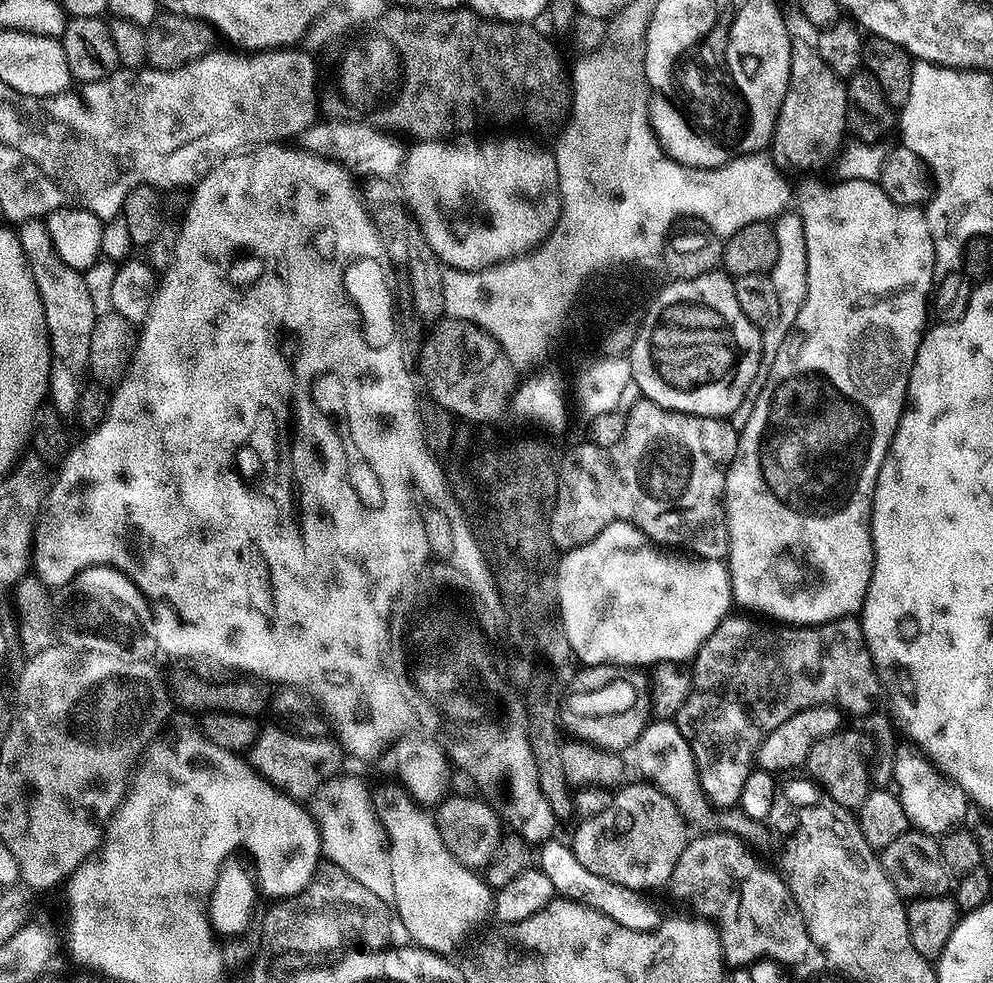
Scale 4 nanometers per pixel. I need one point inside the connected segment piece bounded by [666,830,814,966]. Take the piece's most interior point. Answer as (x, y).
(757, 918)

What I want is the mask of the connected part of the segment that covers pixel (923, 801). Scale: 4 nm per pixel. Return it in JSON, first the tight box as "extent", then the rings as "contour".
{"extent":[892,747,970,837],"contour":[[[897,747],[892,784],[898,789],[909,825],[917,832],[925,832],[927,836],[943,837],[957,826],[965,823],[965,816],[970,807],[969,798],[919,748],[907,747]]]}

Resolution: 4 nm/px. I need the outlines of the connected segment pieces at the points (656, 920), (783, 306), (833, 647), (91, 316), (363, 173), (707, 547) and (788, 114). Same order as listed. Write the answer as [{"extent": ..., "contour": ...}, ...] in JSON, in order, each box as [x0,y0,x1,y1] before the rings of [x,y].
[{"extent":[536,838,663,932],"contour":[[[553,838],[539,847],[536,854],[536,864],[541,872],[550,879],[556,893],[563,899],[578,901],[588,908],[596,909],[612,918],[619,925],[635,932],[650,932],[655,930],[663,921],[663,914],[660,914],[659,906],[654,902],[653,895],[649,893],[632,890],[618,883],[609,882],[598,874],[593,874],[578,861],[577,856],[572,852],[567,843],[558,842]]]},{"extent":[756,210,806,385],"contour":[[[785,210],[774,221],[778,238],[778,262],[774,262],[771,270],[774,290],[778,294],[778,318],[768,328],[763,329],[764,345],[762,358],[758,366],[756,384],[762,385],[768,377],[768,367],[774,362],[774,354],[778,354],[778,346],[786,338],[786,334],[794,326],[794,318],[798,318],[798,310],[802,310],[802,302],[806,298],[806,230],[799,211]]]},{"extent":[674,614,878,805],"contour":[[[729,614],[698,649],[690,671],[692,692],[682,710],[678,710],[674,722],[692,747],[700,785],[713,805],[739,805],[742,786],[754,771],[756,751],[775,728],[786,722],[786,718],[805,712],[807,708],[817,708],[819,704],[831,704],[841,713],[848,715],[849,712],[863,718],[873,711],[876,688],[878,692],[876,668],[856,616],[843,616],[825,624],[793,626],[765,622],[748,614]]]},{"extent":[16,219,98,416],"contour":[[[41,219],[19,225],[16,233],[22,246],[25,265],[38,286],[46,316],[52,358],[48,375],[50,403],[60,415],[70,416],[75,413],[78,398],[88,380],[90,337],[98,309],[94,306],[92,292],[85,280],[87,277],[66,266],[62,258],[58,258],[48,227]]]},{"extent":[298,118,406,178],"contour":[[[328,118],[328,121],[317,122],[306,129],[298,138],[299,147],[315,156],[333,160],[341,164],[344,169],[351,172],[356,178],[371,178],[382,176],[392,178],[404,166],[406,144],[403,144],[399,135],[385,129],[376,128],[359,120],[337,120]]]},{"extent":[548,398,740,560],"contour":[[[640,398],[637,404],[626,412],[626,430],[622,430],[622,438],[614,442],[614,446],[598,446],[591,442],[576,444],[561,460],[558,460],[558,471],[556,474],[556,501],[552,507],[552,515],[548,518],[548,536],[552,540],[552,545],[557,550],[567,550],[577,548],[590,538],[602,534],[610,522],[630,522],[638,530],[642,530],[650,537],[653,544],[663,546],[668,550],[679,550],[684,554],[691,554],[693,557],[702,560],[724,560],[728,555],[730,546],[730,534],[728,533],[728,519],[724,513],[724,491],[726,490],[726,474],[728,468],[732,465],[732,460],[736,456],[736,447],[740,441],[737,429],[733,428],[731,423],[724,418],[710,418],[709,416],[695,416],[685,412],[671,412],[654,402]]]},{"extent":[770,43,848,168],"contour":[[[793,43],[790,58],[790,82],[786,90],[786,98],[780,107],[776,119],[776,129],[772,131],[770,155],[777,168],[820,168],[827,160],[837,159],[848,132],[848,89],[845,83],[832,72],[827,63],[811,43]]]}]

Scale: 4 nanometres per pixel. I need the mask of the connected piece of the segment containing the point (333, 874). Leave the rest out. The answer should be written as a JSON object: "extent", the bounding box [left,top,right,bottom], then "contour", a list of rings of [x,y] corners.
{"extent":[261,863,390,956],"contour":[[[330,863],[317,868],[316,877],[298,896],[289,896],[271,905],[273,908],[263,913],[261,917],[262,931],[267,948],[274,954],[293,952],[296,956],[328,956],[331,952],[339,953],[349,946],[367,946],[376,950],[389,943],[388,926],[390,923],[390,908],[366,890],[366,886],[358,886],[350,874]]]}

